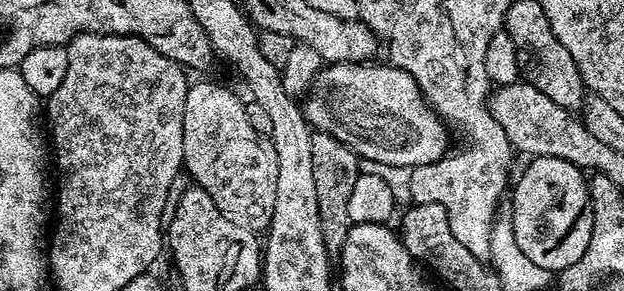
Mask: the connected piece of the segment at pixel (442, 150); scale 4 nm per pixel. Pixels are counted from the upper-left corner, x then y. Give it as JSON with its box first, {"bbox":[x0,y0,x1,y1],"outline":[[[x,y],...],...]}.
{"bbox":[314,63,449,164],"outline":[[[329,63],[315,78],[314,92],[326,94],[331,103],[336,100],[336,108],[344,108],[344,116],[348,112],[356,112],[356,116],[384,116],[388,108],[404,120],[404,124],[412,124],[420,136],[424,136],[424,160],[427,164],[441,160],[449,151],[448,132],[444,124],[431,112],[429,101],[426,99],[416,80],[404,69],[393,66],[391,63]]]}

